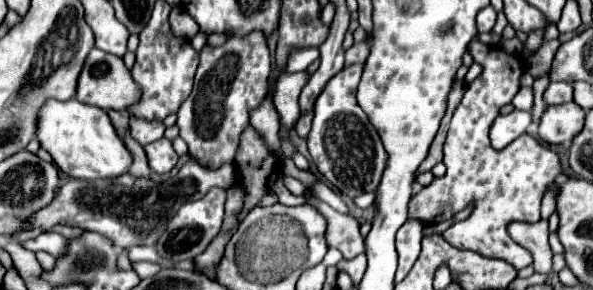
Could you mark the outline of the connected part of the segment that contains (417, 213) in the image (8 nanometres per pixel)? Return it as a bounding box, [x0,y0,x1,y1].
[409,39,561,269]

